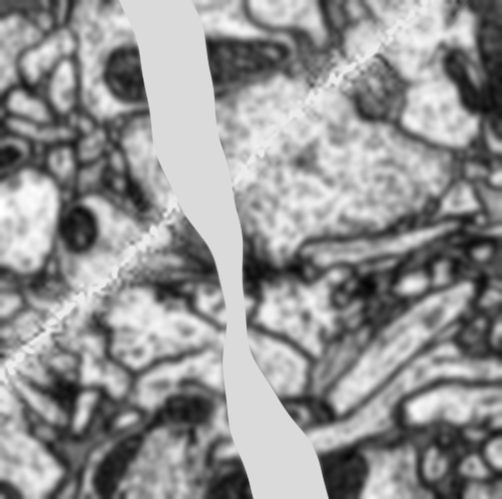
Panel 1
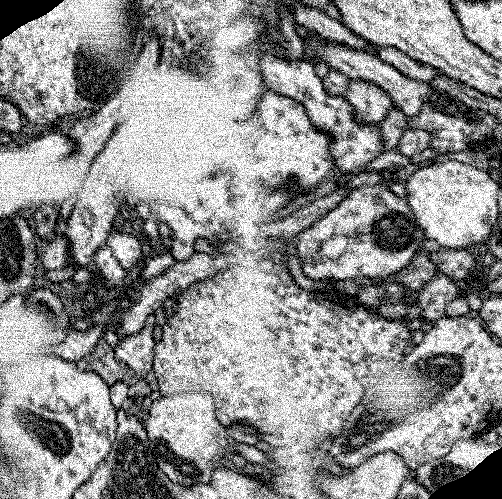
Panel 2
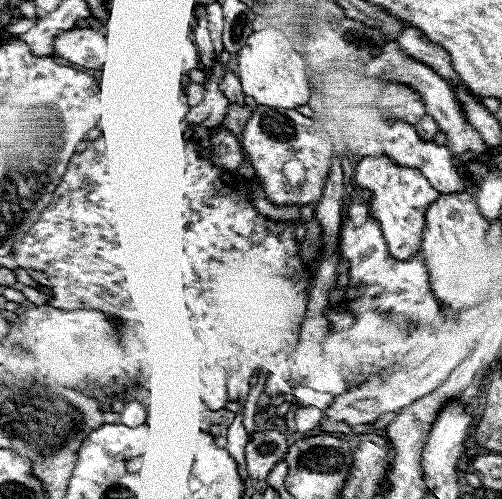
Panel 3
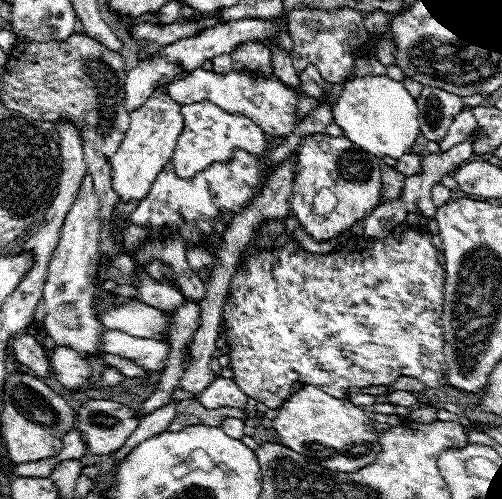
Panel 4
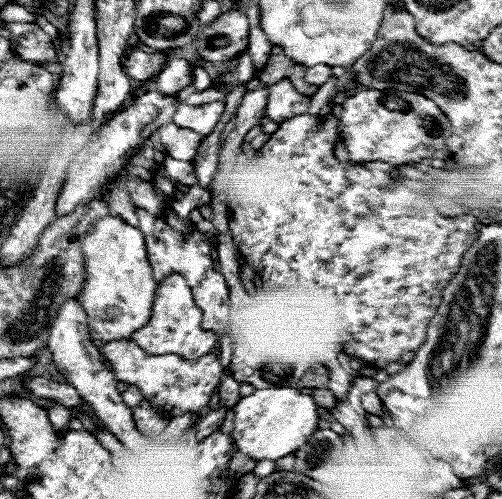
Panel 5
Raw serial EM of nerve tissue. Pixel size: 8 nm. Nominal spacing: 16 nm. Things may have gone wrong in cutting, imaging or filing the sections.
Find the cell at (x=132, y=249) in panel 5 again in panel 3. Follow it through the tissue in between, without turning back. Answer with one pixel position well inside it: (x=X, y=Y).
(x=456, y=253)

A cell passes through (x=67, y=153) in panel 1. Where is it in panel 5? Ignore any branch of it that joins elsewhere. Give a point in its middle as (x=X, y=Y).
(x=323, y=397)

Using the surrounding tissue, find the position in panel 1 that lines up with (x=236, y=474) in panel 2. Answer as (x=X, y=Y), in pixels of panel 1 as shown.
(x=398, y=72)

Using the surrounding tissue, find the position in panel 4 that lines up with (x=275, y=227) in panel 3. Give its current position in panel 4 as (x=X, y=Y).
(x=303, y=254)

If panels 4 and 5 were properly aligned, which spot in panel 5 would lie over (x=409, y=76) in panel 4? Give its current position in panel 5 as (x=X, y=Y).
(x=277, y=470)

